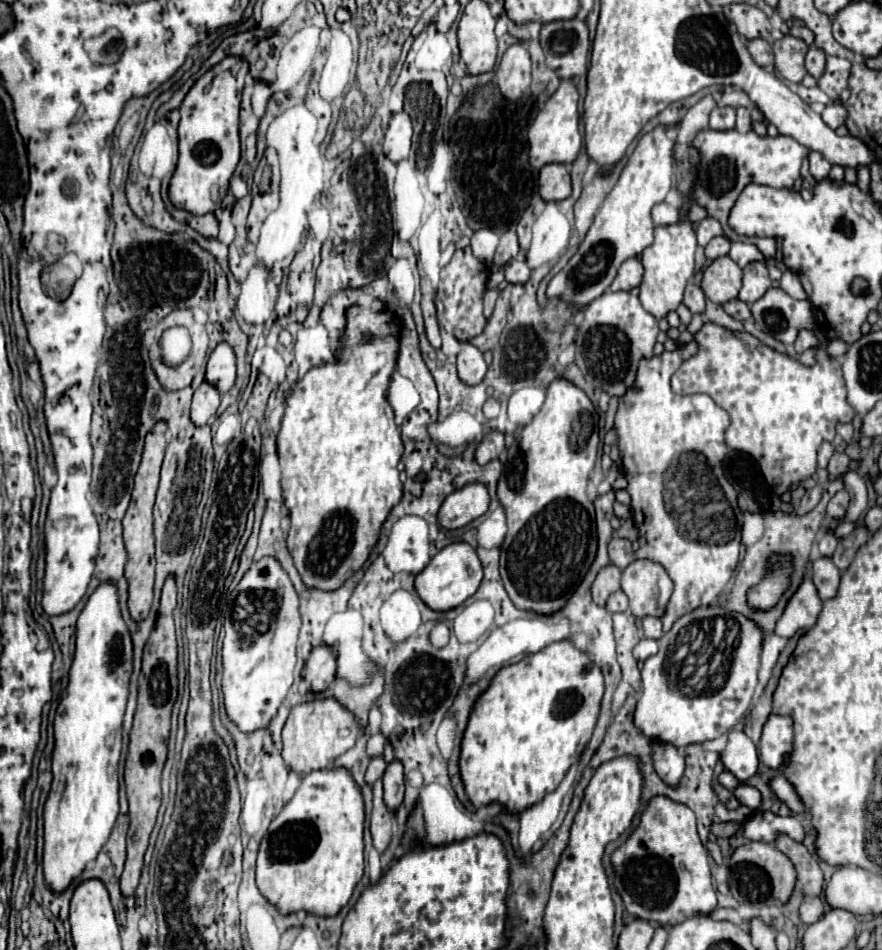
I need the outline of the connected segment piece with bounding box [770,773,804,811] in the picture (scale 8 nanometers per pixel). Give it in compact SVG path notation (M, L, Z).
M776 773L776 775L770 779L770 787L772 787L772 791L776 793L776 797L782 799L792 811L804 811L804 805L800 803L800 797L796 795L794 787L788 783L788 779L786 779L782 773Z

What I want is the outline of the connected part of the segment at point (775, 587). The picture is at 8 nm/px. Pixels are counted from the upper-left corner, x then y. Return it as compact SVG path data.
M774 557L772 561L774 561L774 569L770 571L770 575L760 585L756 585L748 591L750 607L770 609L772 605L776 605L776 601L782 597L782 593L786 591L788 583L790 583L790 573L792 573L790 559Z

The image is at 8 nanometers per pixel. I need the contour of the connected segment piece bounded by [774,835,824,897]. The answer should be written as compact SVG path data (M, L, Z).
M780 835L774 843L794 865L796 879L802 885L802 891L806 897L820 897L824 887L824 877L820 871L820 865L816 859L808 853L808 849L802 843L796 843L788 839L786 835Z

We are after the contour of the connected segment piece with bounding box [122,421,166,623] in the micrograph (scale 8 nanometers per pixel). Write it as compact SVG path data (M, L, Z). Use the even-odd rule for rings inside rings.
M160 421L154 425L152 433L146 435L142 463L140 463L140 469L134 479L136 485L132 491L132 501L130 501L130 507L122 519L124 545L126 545L126 553L128 553L128 561L124 567L124 577L128 581L128 611L136 623L148 617L148 611L152 605L152 585L154 585L154 567L156 567L154 535L152 535L152 507L154 507L154 497L156 497L156 489L158 489L160 465L162 465L162 457L164 457L164 449L166 449L164 431L166 431L166 425Z

